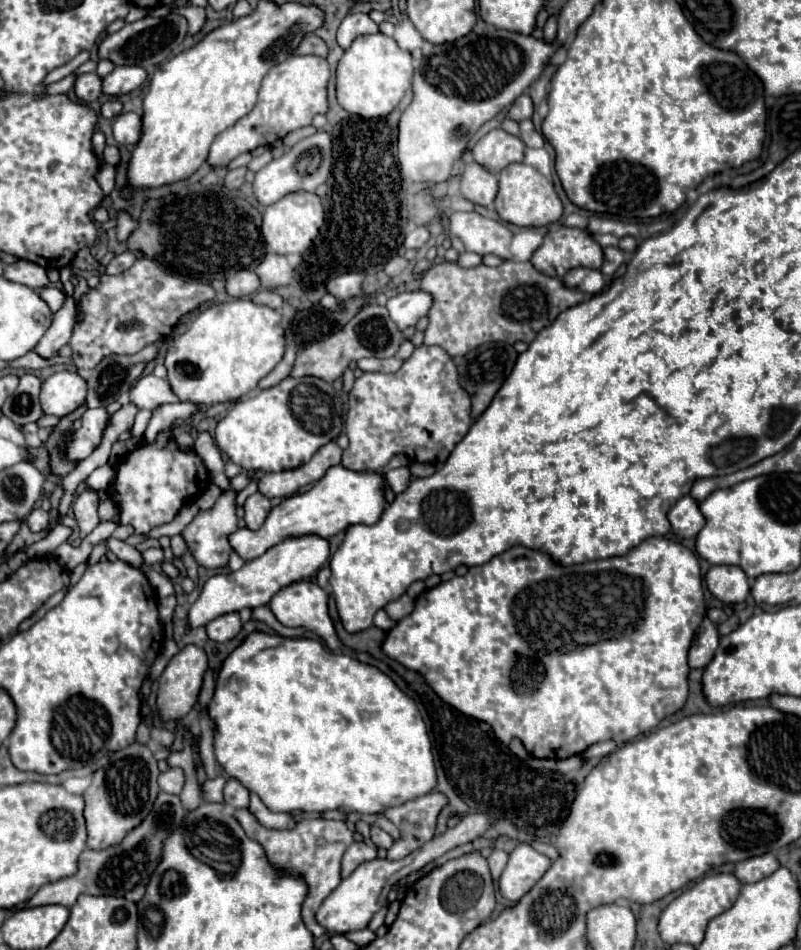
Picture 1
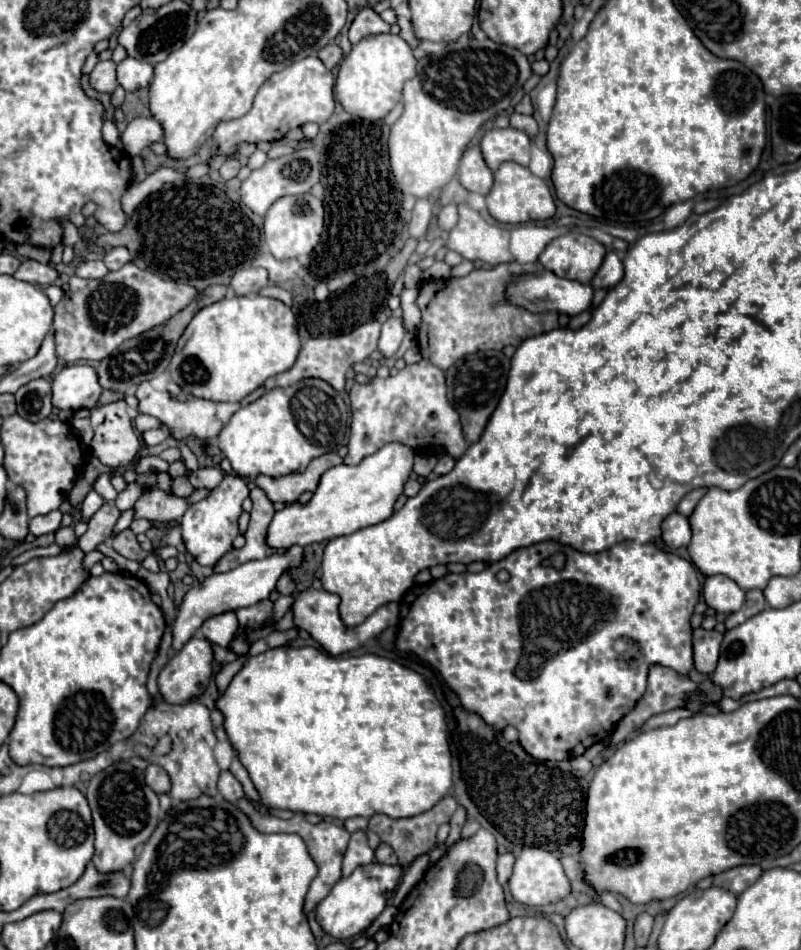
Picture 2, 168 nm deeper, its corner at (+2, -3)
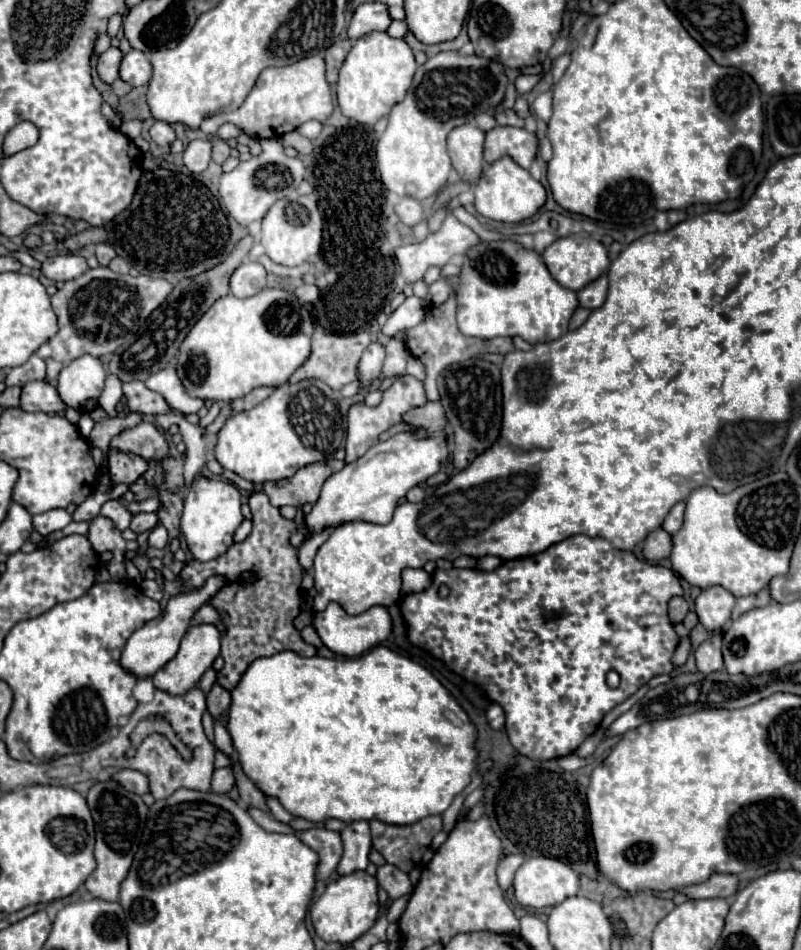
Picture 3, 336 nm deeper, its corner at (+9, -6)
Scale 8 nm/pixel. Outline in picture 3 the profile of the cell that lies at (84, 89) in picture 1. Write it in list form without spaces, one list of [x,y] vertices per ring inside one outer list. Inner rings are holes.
[[[109,47],[105,53],[101,53],[97,71],[99,71],[99,77],[101,77],[105,83],[113,83],[113,81],[119,77],[121,59],[123,59],[123,53],[121,53],[119,47]]]

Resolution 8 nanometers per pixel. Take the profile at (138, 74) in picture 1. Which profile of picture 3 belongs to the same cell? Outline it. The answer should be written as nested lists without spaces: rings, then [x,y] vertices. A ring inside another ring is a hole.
[[[131,49],[121,61],[119,75],[121,75],[123,81],[131,83],[133,87],[139,87],[139,85],[149,83],[151,75],[153,75],[153,67],[151,67],[151,63],[149,63],[149,59],[143,51]]]

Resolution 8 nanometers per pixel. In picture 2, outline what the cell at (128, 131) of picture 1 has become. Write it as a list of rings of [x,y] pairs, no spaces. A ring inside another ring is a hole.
[[[134,118],[120,136],[126,152],[138,156],[152,142],[162,140],[162,128],[154,118]]]

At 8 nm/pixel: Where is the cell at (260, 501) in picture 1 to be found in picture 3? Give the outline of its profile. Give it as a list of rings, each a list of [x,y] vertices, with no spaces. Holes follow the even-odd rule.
[[[251,493],[249,507],[253,513],[253,531],[243,543],[235,543],[225,555],[201,563],[197,559],[185,563],[179,577],[189,589],[199,589],[213,575],[221,575],[227,583],[209,599],[209,605],[215,607],[219,619],[225,627],[221,637],[221,657],[225,661],[223,669],[217,673],[217,681],[235,689],[241,681],[247,667],[267,655],[279,651],[295,651],[303,657],[313,657],[317,649],[301,639],[301,633],[295,629],[293,621],[301,613],[301,577],[303,569],[299,565],[297,547],[289,543],[291,533],[295,531],[295,521],[281,517],[279,509],[273,507],[265,493]],[[243,573],[253,573],[253,581],[243,581]]]

